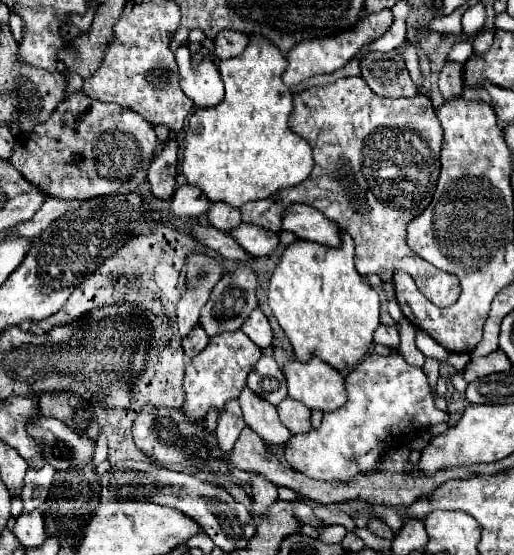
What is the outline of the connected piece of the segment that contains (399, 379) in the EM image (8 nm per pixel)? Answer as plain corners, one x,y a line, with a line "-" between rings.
399,351
388,356
367,354
357,368
345,376
345,388
347,388
345,406
341,406
335,412
325,412
323,422
317,430
291,436
289,444
285,446
285,458
293,470
299,470
309,478
327,480
327,482
335,480
347,484
355,476
375,474
383,458
391,450
391,446
395,446
397,436
399,442
403,442
413,432
419,433
431,426
451,420
447,412
435,408
431,398
431,388
427,384
427,376
423,374
423,370
408,364

